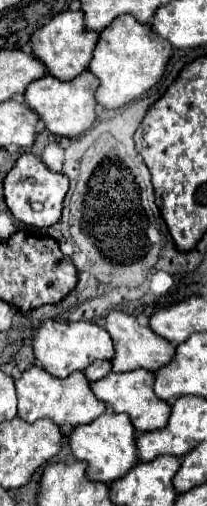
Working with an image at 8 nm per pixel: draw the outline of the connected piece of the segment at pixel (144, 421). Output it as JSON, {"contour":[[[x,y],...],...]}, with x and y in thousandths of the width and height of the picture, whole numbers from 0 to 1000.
{"contour":[[[657,729],[657,733],[618,733],[618,737],[580,737],[580,741],[531,737],[522,745],[454,753],[435,761],[435,769],[483,792],[531,800],[551,808],[551,816],[609,816],[657,852],[744,852],[744,848],[773,848],[802,840],[802,832],[821,824],[821,800],[744,781],[734,753],[744,753],[734,733]]]}

